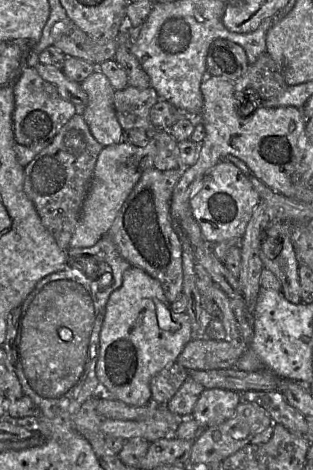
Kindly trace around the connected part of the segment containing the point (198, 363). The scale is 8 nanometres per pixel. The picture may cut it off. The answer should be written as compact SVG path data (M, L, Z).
M208 338L189 341L176 363L188 371L209 369L237 369L237 360L246 352L247 345L241 338L233 341Z

